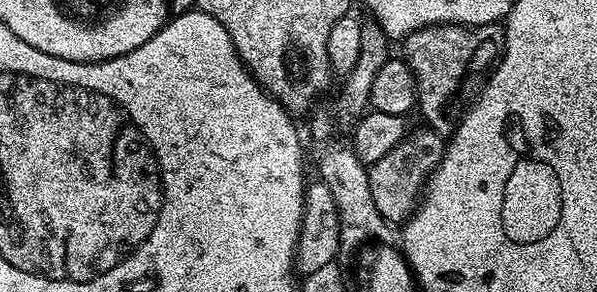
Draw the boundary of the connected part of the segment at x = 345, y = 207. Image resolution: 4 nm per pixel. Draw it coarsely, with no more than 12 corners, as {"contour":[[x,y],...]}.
{"contour":[[348,143],[319,156],[347,252],[389,238],[367,167]]}

